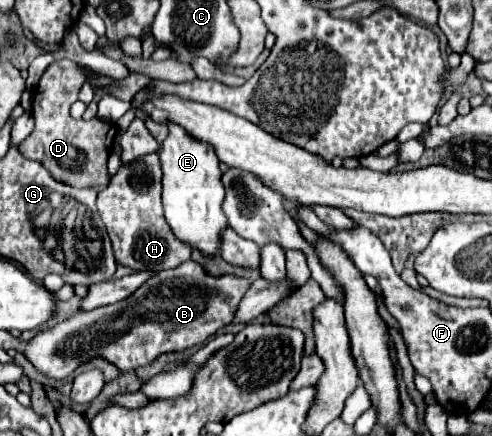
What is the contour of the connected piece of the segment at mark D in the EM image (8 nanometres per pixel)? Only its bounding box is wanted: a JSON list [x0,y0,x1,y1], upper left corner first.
[18,58,118,192]

